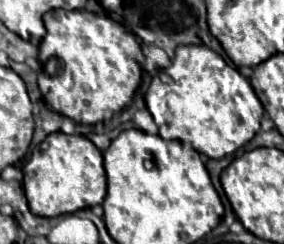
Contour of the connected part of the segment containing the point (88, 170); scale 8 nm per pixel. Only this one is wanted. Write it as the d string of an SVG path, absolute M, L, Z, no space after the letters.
M50 133L34 147L30 161L24 167L24 193L28 207L40 217L58 217L100 205L106 197L106 171L102 153L82 135Z

